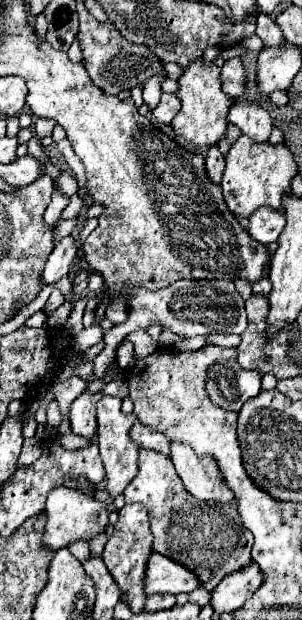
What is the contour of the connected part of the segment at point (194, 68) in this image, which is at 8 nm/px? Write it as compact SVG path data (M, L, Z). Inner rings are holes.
M194 60L184 70L184 74L178 82L180 82L178 98L182 100L182 110L172 120L172 128L174 128L176 136L184 138L188 144L192 144L196 148L216 146L224 138L224 132L228 126L226 114L232 104L232 98L226 96L220 88L220 68L214 62Z

